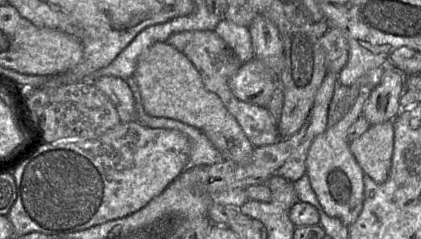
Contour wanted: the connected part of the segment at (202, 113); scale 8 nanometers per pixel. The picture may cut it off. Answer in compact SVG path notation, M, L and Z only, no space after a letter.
M166 42L151 45L141 56L132 75L139 87L145 112L154 117L178 120L202 131L223 160L250 162L254 146L220 98L208 91L189 58Z

